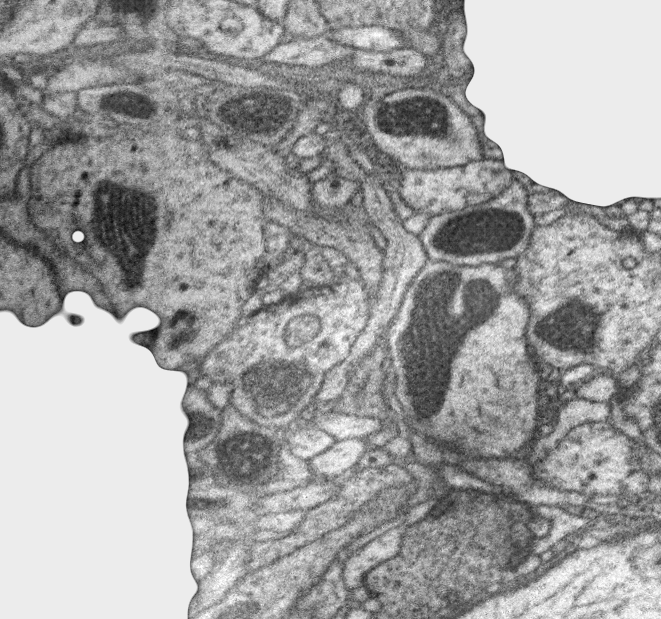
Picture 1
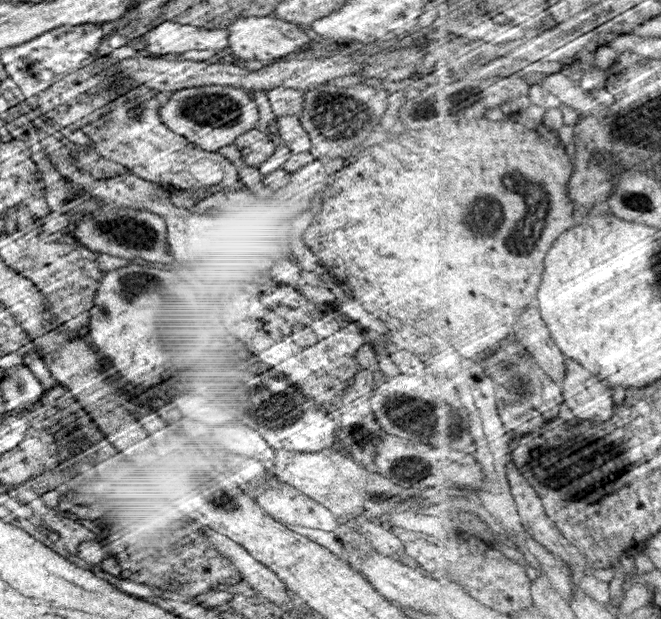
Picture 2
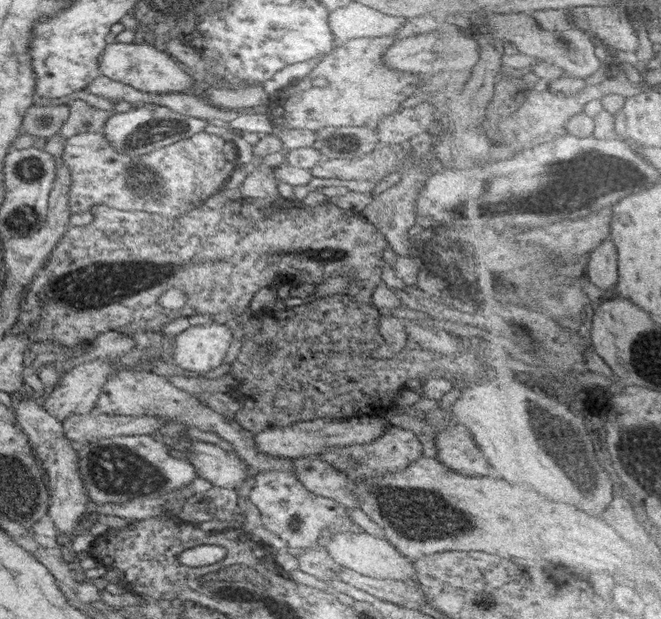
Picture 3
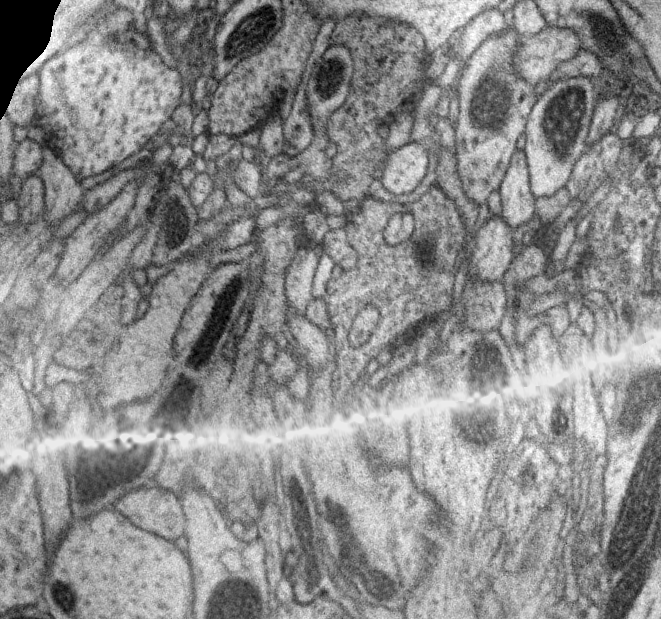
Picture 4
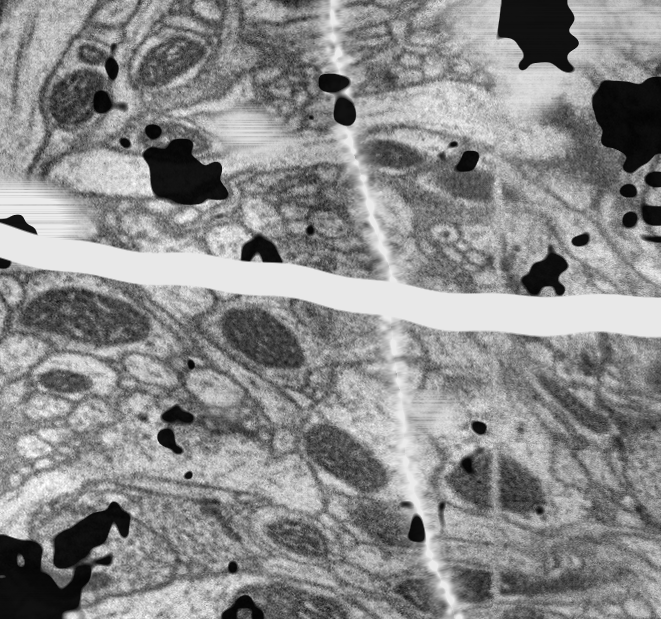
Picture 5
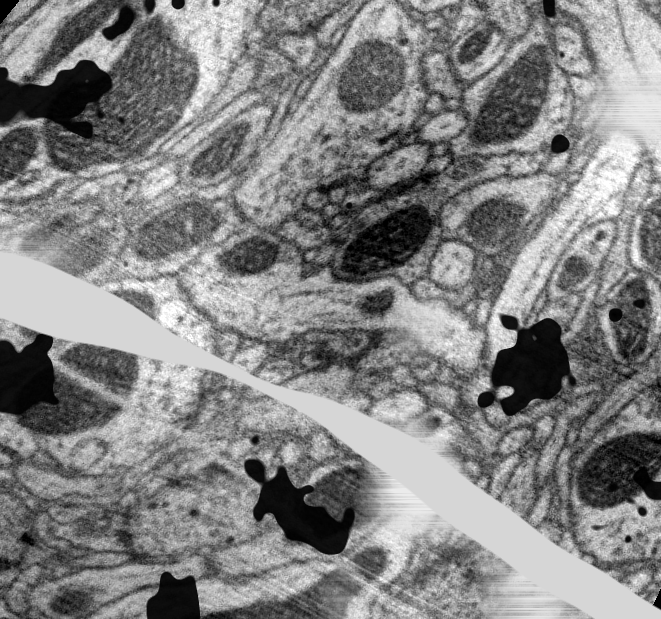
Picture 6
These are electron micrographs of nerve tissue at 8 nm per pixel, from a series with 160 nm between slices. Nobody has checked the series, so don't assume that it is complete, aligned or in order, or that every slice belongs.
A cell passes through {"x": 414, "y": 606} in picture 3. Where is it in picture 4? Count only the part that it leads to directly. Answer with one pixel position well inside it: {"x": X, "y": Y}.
{"x": 554, "y": 411}

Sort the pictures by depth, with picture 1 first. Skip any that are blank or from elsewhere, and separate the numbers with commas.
1, 2, 3, 4, 5, 6

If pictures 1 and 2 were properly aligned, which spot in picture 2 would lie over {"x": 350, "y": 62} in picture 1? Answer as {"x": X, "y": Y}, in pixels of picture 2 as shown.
{"x": 253, "y": 59}

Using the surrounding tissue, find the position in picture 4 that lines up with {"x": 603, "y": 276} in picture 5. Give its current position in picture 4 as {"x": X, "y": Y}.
{"x": 214, "y": 525}

